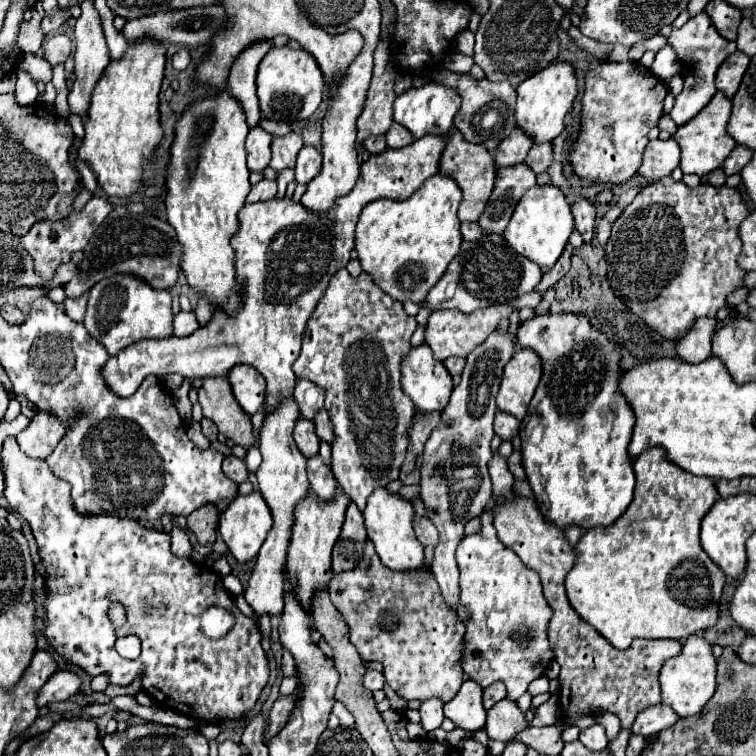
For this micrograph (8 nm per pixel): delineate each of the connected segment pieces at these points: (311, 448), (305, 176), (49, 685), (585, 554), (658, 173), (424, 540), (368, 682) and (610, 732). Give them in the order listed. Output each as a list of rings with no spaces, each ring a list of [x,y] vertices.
[[[301,417],[297,421],[297,425],[295,425],[293,439],[295,439],[295,443],[297,443],[297,447],[299,447],[299,451],[303,453],[305,459],[311,459],[311,457],[315,457],[319,453],[319,443],[321,441],[319,441],[319,437],[317,437],[311,421],[307,421],[307,419]]]
[[[303,147],[299,151],[297,157],[297,165],[295,165],[295,181],[297,183],[309,183],[319,171],[321,171],[321,151],[315,147]]]
[[[57,671],[41,689],[41,695],[37,697],[37,703],[39,707],[47,705],[47,703],[53,703],[53,701],[65,701],[69,699],[71,695],[79,693],[81,691],[81,677],[73,671]]]
[[[647,449],[635,457],[633,469],[637,485],[631,505],[613,525],[593,527],[583,533],[575,545],[577,561],[565,579],[573,609],[617,649],[627,649],[635,637],[681,641],[713,627],[719,619],[719,599],[725,585],[725,573],[699,543],[699,523],[717,501],[715,481],[677,469],[665,457],[665,449]]]
[[[669,137],[665,141],[655,139],[645,149],[639,173],[649,181],[659,181],[661,177],[671,175],[671,171],[679,165],[679,157],[681,157],[681,149],[675,137]]]
[[[415,517],[413,521],[413,527],[415,527],[415,533],[417,533],[417,539],[421,541],[423,547],[437,547],[437,541],[439,541],[439,533],[435,529],[435,525],[427,519],[427,517]]]
[[[365,669],[365,675],[363,675],[363,685],[365,685],[369,691],[383,689],[383,685],[385,685],[385,677],[383,677],[383,673],[379,673],[379,671]]]
[[[599,713],[599,715],[597,715],[597,723],[605,727],[609,739],[615,739],[615,737],[619,735],[619,731],[621,731],[619,719],[617,719],[617,715],[613,715],[613,713]]]

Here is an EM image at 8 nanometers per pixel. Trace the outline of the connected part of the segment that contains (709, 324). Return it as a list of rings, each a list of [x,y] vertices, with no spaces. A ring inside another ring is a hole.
[[[701,317],[695,321],[693,329],[679,339],[677,355],[687,363],[699,363],[711,357],[713,333],[719,329],[719,321],[711,317]]]

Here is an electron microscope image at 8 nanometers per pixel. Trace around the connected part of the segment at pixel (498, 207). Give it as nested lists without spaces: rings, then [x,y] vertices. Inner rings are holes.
[[[525,163],[497,169],[495,189],[489,197],[485,213],[479,219],[479,225],[485,229],[485,233],[503,233],[515,211],[515,205],[519,203],[519,197],[533,185],[537,185],[535,173]]]

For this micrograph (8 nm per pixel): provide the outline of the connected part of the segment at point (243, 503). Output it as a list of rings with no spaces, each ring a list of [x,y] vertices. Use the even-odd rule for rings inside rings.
[[[257,489],[249,495],[237,495],[231,501],[231,505],[221,513],[221,519],[219,519],[219,533],[239,563],[247,563],[257,555],[271,527],[273,527],[271,511]]]

